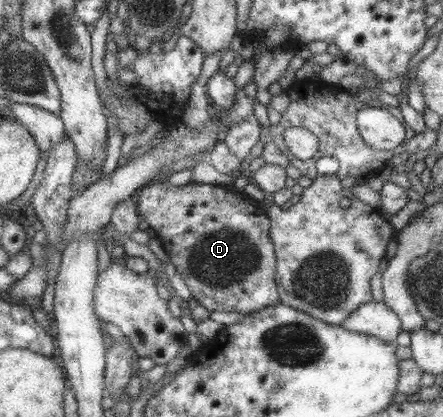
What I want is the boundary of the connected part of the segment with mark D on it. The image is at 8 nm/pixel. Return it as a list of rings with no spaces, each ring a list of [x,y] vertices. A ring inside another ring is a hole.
[[[165,179],[148,182],[140,188],[137,200],[137,212],[148,223],[170,262],[180,273],[192,298],[207,311],[236,311],[254,314],[256,310],[278,304],[279,296],[274,281],[275,254],[270,241],[269,218],[263,206],[243,192],[227,188],[226,185],[186,183],[173,186]]]

